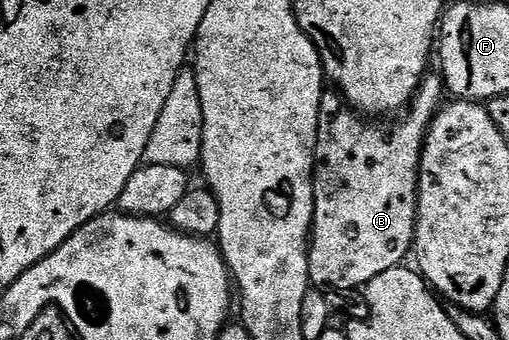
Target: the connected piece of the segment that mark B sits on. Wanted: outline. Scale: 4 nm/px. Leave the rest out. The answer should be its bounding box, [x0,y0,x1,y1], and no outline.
[307,74,445,292]

